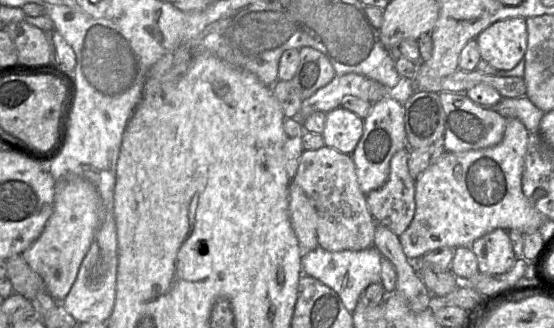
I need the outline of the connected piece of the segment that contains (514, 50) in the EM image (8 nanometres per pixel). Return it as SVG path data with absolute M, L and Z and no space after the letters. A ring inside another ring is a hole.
M526 18L499 20L476 37L481 58L499 71L513 69L527 50Z

